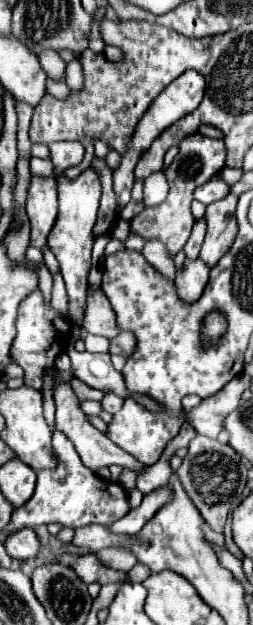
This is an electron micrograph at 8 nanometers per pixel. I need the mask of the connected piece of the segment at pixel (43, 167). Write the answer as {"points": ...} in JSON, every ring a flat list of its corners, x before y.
{"points":[[30,160,30,172,34,176,52,176,52,178,58,178,58,174,54,170,54,164,50,160]]}

